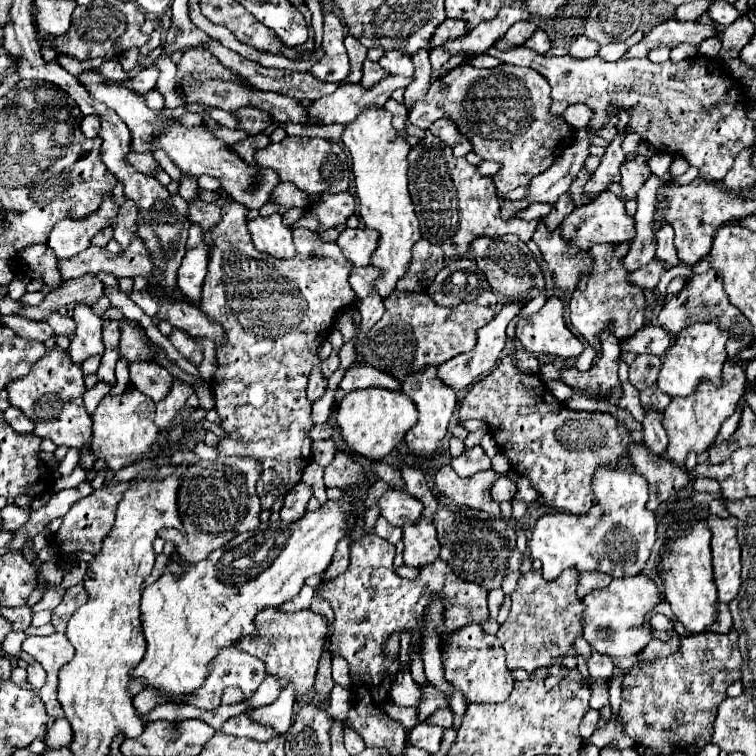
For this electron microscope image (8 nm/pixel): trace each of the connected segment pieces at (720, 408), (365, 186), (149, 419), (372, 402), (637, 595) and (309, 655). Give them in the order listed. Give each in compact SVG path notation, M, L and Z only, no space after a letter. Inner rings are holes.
M727 360L723 366L723 382L717 386L709 380L701 380L701 384L695 388L691 396L685 398L671 398L671 404L663 412L663 428L669 436L667 446L667 458L675 464L685 464L685 458L689 452L705 452L717 438L721 424L735 412L737 402L743 396L745 388L745 372L739 362Z
M379 106L365 108L353 122L345 124L341 136L353 160L359 216L365 228L373 228L379 232L379 246L371 256L371 266L379 268L381 272L381 276L373 282L373 288L383 300L391 296L397 280L407 274L411 262L411 248L417 240L421 240L419 220L407 190L407 154L411 150L411 144L397 134L391 118L393 116Z
M135 388L131 392L127 390L117 396L111 396L111 394L103 396L97 410L91 414L91 420L93 420L91 450L93 454L105 460L113 472L121 470L127 464L141 460L151 450L151 444L155 442L157 432L159 432L153 418L155 418L155 402L149 400L145 394L141 394Z
M365 388L345 394L337 406L335 422L349 454L357 454L367 460L383 460L417 422L417 412L415 404L411 404L411 400L401 394L401 390L385 392L383 388Z
M639 574L631 578L615 578L607 588L593 590L583 598L583 604L587 606L583 612L587 622L587 632L583 638L599 654L607 654L611 658L629 658L641 652L647 642L653 640L653 634L645 626L645 620L659 602L661 590L649 576Z
M267 608L257 616L255 626L259 628L259 636L255 640L241 640L241 642L235 642L233 647L265 662L267 674L279 676L279 680L283 680L281 690L291 682L295 686L297 696L309 692L313 688L317 664L325 644L325 632L327 632L325 618L321 618L311 610L281 612L275 608Z

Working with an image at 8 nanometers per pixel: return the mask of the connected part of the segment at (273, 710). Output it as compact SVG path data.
M287 688L281 692L281 696L273 704L269 704L265 708L249 710L247 716L251 722L269 726L277 732L277 736L283 736L291 728L293 702L295 702L295 692L291 692L291 688Z

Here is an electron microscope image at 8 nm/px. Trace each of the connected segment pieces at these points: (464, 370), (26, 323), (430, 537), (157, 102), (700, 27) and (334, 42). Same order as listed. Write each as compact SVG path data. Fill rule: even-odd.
M509 300L507 304L503 304L503 308L497 312L497 316L489 322L489 324L485 324L483 328L479 328L479 332L477 332L477 344L475 344L475 348L469 352L469 354L459 354L459 356L455 356L455 358L451 358L451 360L447 360L447 364L441 364L437 370L437 374L439 374L439 378L447 384L447 386L451 386L455 392L465 392L467 388L469 388L469 384L473 384L477 378L481 378L481 376L485 376L487 372L491 372L491 368L495 366L495 362L497 362L497 358L499 358L499 354L501 354L501 350L505 348L505 338L507 338L507 334L505 334L505 328L507 328L507 324L521 312L521 308L525 306L525 300Z
M3 316L1 324L9 326L13 332L17 332L19 336L23 336L27 340L45 342L47 338L55 336L53 328L47 322L31 322L27 318L23 318L23 316Z
M421 516L419 524L403 526L403 542L405 542L405 566L421 568L431 560L439 558L439 540L435 532L435 524L431 518Z
M154 88L145 95L145 104L147 104L151 110L161 110L165 105L164 96L161 96L161 93Z
M667 20L667 22L657 24L657 26L647 34L647 40L641 40L639 44L631 46L625 56L641 58L641 56L647 56L651 48L663 46L663 44L669 46L669 48L673 48L673 46L677 46L677 44L681 44L681 42L699 46L703 40L715 38L717 34L719 34L719 30L717 30L715 26L705 26L705 24L699 24L699 22Z
M331 10L323 14L325 14L323 34L325 56L311 68L311 74L321 82L341 82L349 72L349 60L343 46L343 24Z

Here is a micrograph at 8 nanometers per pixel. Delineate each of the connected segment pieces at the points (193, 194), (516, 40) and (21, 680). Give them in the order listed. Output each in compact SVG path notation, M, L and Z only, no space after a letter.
M181 174L181 182L179 182L179 194L185 198L185 200L199 200L197 198L197 178L191 176L191 174Z
M527 20L527 22L515 22L507 34L497 40L497 48L509 48L509 46L515 46L515 44L525 44L525 40L537 30L539 26L533 22L533 20Z
M16 667L13 668L13 672L11 672L11 680L17 684L17 686L21 686L21 688L27 688L27 690L31 690L31 685L27 681L27 670L26 668Z

